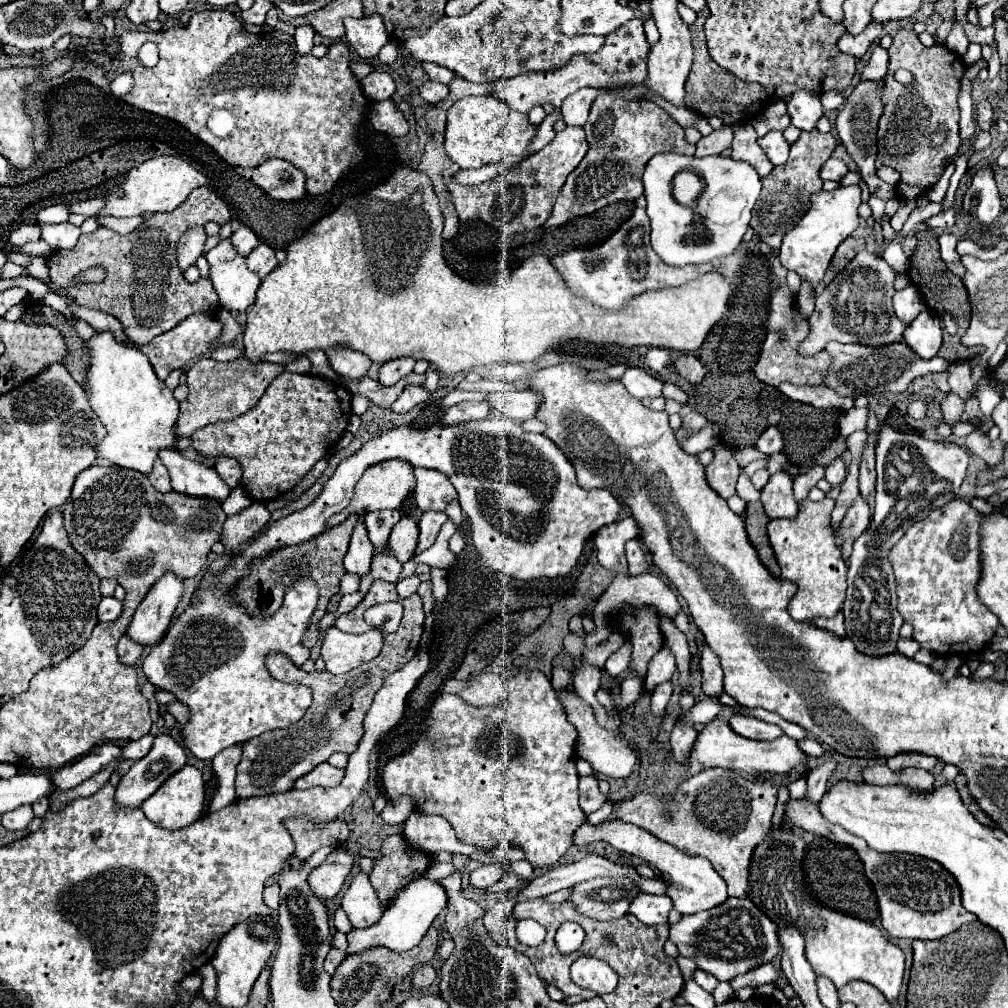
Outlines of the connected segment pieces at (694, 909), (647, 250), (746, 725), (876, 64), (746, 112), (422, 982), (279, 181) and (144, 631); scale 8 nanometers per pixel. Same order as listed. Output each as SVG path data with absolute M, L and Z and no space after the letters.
M607 820L607 822L601 822L597 826L585 822L573 834L573 844L577 844L577 846L589 844L589 842L599 842L599 840L605 840L607 844L611 844L613 848L617 848L621 852L627 852L627 854L633 854L633 856L645 860L651 868L657 868L661 878L665 880L665 884L669 888L667 896L673 900L675 910L681 912L681 914L697 914L701 910L721 906L729 898L723 878L713 870L709 860L705 860L701 856L691 856L687 852L681 852L681 850L673 848L671 844L659 840L657 836L645 832L639 826L625 824L621 820Z
M637 208L633 216L601 246L591 250L569 250L561 256L551 258L551 264L561 272L561 276L577 296L585 296L587 300L607 310L623 308L629 298L639 296L641 292L659 290L667 286L681 286L713 270L709 262L697 266L685 266L685 268L663 264L649 244L649 232L651 232L649 218L643 208Z
M733 714L729 718L729 726L733 726L733 732L739 732L739 736L745 736L749 740L775 740L783 736L783 730L779 726L743 714Z
M877 46L873 50L873 54L869 56L869 60L865 62L863 70L861 70L861 78L863 80L871 80L871 82L877 82L877 80L883 80L885 74L887 74L887 64L889 64L889 54L885 48Z
M707 6L697 14L697 20L689 26L693 32L693 44L695 44L695 60L693 60L693 68L691 74L685 82L685 100L687 106L691 106L693 110L697 110L701 116L709 118L709 116L717 116L721 118L725 124L737 124L737 122L749 122L753 120L761 108L765 106L765 102L769 100L769 94L765 90L765 86L761 84L749 84L743 80L737 80L737 76L733 76L731 72L725 72L725 68L721 68L717 62L711 60L707 44L705 44L705 34L703 34L703 24L709 16Z
M425 964L425 966L419 966L419 968L415 970L413 980L411 980L411 986L413 986L415 990L425 990L425 988L429 988L429 986L435 982L435 978L437 978L437 974L435 974L433 966Z
M265 160L253 168L251 182L275 200L297 200L305 196L305 174L287 160Z
M171 572L165 574L139 604L125 634L141 646L153 646L155 642L159 642L165 630L169 628L181 592L183 580L179 580Z

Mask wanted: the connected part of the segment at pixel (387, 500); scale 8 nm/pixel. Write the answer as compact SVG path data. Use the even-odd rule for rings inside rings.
M385 460L379 462L375 466L369 466L363 476L359 478L357 486L355 486L355 494L351 498L351 504L341 510L337 516L333 516L329 520L329 526L337 526L341 524L349 514L359 514L363 516L365 512L375 512L375 510L395 510L403 504L403 500L413 492L415 488L415 476L413 476L413 464L405 462L405 460Z

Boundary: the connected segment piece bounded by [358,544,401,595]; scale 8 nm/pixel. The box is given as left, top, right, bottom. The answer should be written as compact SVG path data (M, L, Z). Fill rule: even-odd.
M385 544L385 552L381 552L381 556L373 556L369 576L361 578L358 591L366 595L375 580L397 582L399 572L401 572L401 562L393 556L393 552L389 552L389 544Z

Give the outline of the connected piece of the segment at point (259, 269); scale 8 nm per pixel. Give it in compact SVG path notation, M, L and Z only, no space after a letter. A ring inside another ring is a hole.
M259 244L249 256L247 256L247 266L249 270L253 270L255 274L259 274L261 278L265 278L275 266L277 266L277 258L271 246L267 244Z

